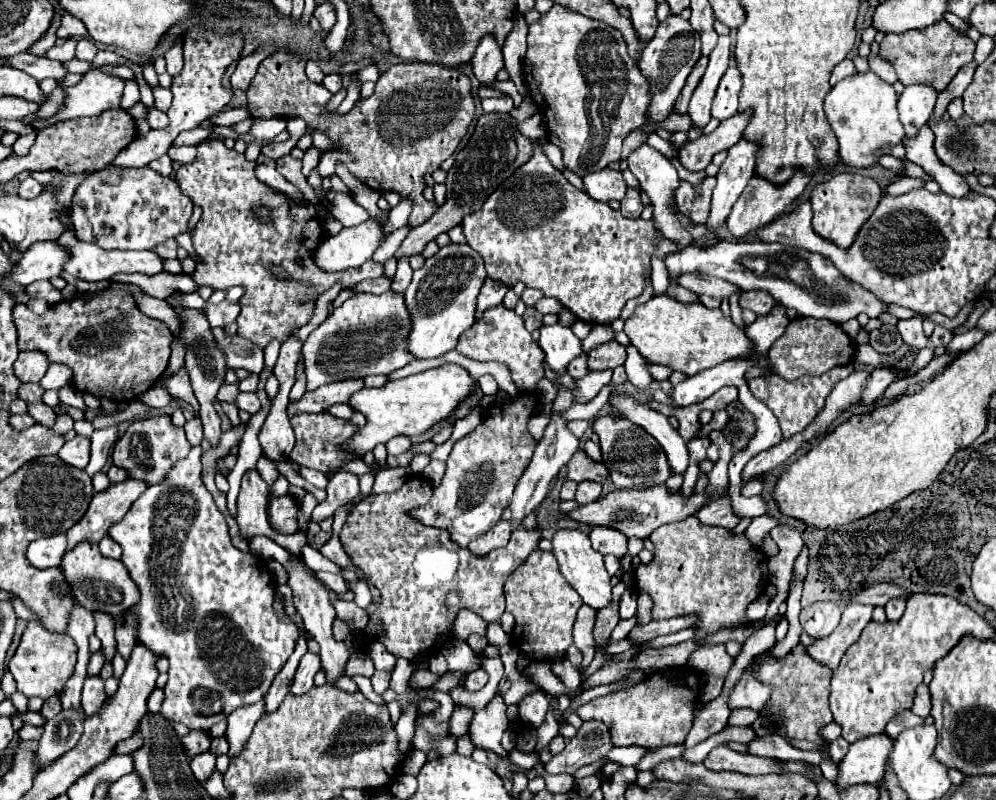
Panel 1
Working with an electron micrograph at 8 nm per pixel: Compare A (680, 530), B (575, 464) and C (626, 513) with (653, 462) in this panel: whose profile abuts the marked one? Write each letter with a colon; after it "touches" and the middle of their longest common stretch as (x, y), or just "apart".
A: apart
B: touches (606, 469)
C: touches (655, 485)

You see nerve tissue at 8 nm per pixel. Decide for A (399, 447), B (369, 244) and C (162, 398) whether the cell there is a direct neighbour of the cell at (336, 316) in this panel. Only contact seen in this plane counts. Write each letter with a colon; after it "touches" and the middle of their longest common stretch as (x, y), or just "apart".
A: apart
B: apart
C: apart

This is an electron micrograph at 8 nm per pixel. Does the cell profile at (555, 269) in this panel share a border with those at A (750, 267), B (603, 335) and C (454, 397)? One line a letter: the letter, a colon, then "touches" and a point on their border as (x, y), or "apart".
A: touches (671, 254)
B: touches (602, 324)
C: apart

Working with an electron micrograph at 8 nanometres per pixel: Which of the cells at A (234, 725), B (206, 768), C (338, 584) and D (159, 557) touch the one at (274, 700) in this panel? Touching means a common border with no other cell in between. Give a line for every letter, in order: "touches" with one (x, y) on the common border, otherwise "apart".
A: touches (265, 704)
B: apart
C: apart
D: touches (288, 658)

